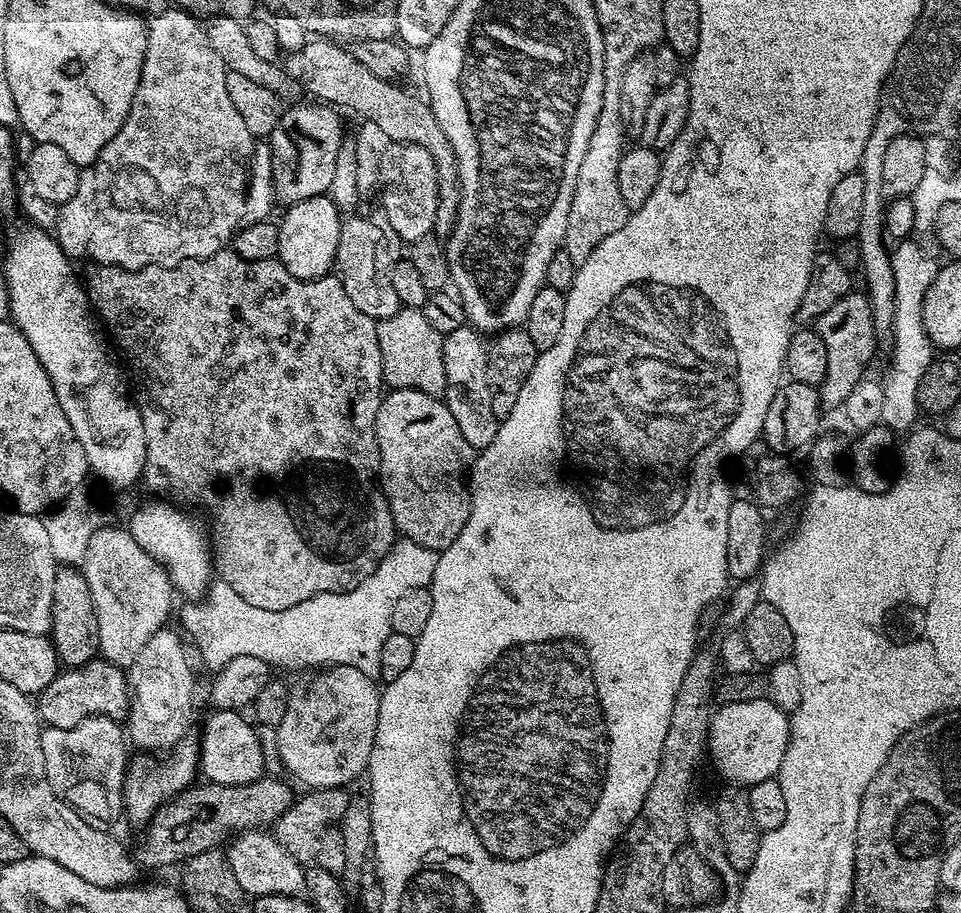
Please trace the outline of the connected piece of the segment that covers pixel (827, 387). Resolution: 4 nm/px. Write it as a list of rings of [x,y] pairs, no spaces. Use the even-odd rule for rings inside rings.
[[[853,290],[838,302],[834,302],[834,306],[830,306],[830,310],[826,310],[826,314],[822,314],[814,321],[814,331],[820,335],[822,342],[826,342],[826,378],[818,385],[820,403],[825,409],[843,409],[846,397],[854,391],[854,386],[858,386],[858,382],[865,379],[867,372],[864,371],[867,370],[868,363],[872,360],[876,339],[878,339],[872,317],[872,307],[867,295],[863,291]]]

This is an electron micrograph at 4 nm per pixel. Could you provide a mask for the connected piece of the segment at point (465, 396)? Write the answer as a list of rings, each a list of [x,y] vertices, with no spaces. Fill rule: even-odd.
[[[465,326],[443,333],[443,338],[442,366],[446,366],[446,382],[448,383],[443,399],[447,403],[450,414],[454,414],[454,422],[458,422],[458,430],[462,430],[462,438],[470,442],[473,450],[482,450],[494,442],[494,434],[498,434],[500,429],[500,421],[494,414],[490,394],[489,349],[486,347],[485,337],[475,328]]]

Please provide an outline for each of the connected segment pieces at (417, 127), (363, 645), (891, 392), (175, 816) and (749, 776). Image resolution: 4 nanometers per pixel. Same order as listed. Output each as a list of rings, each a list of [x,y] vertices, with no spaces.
[[[312,38],[300,52],[287,53],[282,67],[293,82],[298,82],[310,92],[317,101],[337,109],[349,108],[357,112],[369,124],[377,124],[392,142],[422,146],[422,150],[430,150],[434,158],[434,166],[438,178],[442,182],[459,181],[458,158],[454,154],[454,146],[450,146],[450,138],[442,134],[442,126],[438,126],[438,118],[434,118],[432,107],[423,99],[403,92],[393,81],[383,80],[351,56],[347,47],[328,38]]]
[[[400,538],[392,545],[386,558],[376,567],[374,574],[370,574],[370,578],[366,578],[366,582],[362,582],[354,590],[318,594],[306,602],[300,602],[300,608],[304,608],[304,632],[292,632],[292,640],[288,640],[288,624],[296,628],[296,616],[292,616],[292,612],[288,612],[288,616],[280,616],[280,660],[284,660],[284,670],[294,670],[294,668],[316,670],[321,666],[341,664],[354,666],[367,676],[379,677],[378,654],[382,654],[382,642],[386,642],[386,638],[393,632],[394,605],[397,604],[398,598],[402,598],[402,594],[406,594],[406,590],[428,588],[437,566],[438,554],[434,550],[413,540]]]
[[[908,240],[900,243],[891,253],[892,269],[895,276],[895,318],[892,338],[894,338],[894,366],[896,372],[884,378],[884,400],[882,422],[894,432],[909,431],[920,411],[917,406],[917,386],[922,374],[934,359],[934,349],[924,328],[921,308],[924,305],[926,290],[937,276],[940,267],[920,245]]]
[[[265,774],[249,784],[197,783],[168,799],[152,815],[143,829],[145,832],[140,845],[134,848],[136,862],[145,869],[168,868],[171,864],[179,866],[190,857],[217,847],[224,832],[239,834],[275,825],[276,820],[286,814],[293,799],[294,793],[271,774]]]
[[[732,700],[715,709],[712,714],[712,724],[708,727],[707,759],[712,759],[718,775],[732,786],[751,786],[758,782],[766,782],[773,779],[779,773],[782,766],[782,758],[786,758],[788,749],[788,730],[790,727],[789,713],[783,712],[778,706],[774,706],[771,700]]]

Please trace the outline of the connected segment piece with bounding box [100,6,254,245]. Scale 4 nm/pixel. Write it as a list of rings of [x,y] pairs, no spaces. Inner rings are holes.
[[[169,6],[165,12],[158,13],[147,25],[148,49],[144,59],[143,74],[140,76],[140,89],[136,91],[136,102],[132,105],[126,122],[122,122],[122,130],[114,134],[114,138],[100,155],[104,159],[104,180],[108,180],[108,188],[116,192],[116,200],[120,200],[120,204],[144,204],[144,208],[172,208],[172,212],[180,212],[180,216],[184,216],[188,224],[212,224],[212,220],[216,220],[216,232],[220,232],[220,241],[227,245],[244,220],[244,203],[248,194],[254,137],[250,134],[250,130],[246,130],[246,122],[242,122],[238,110],[234,110],[234,102],[230,102],[230,93],[226,91],[229,71],[224,67],[220,55],[209,46],[205,25],[193,13],[175,6]]]

